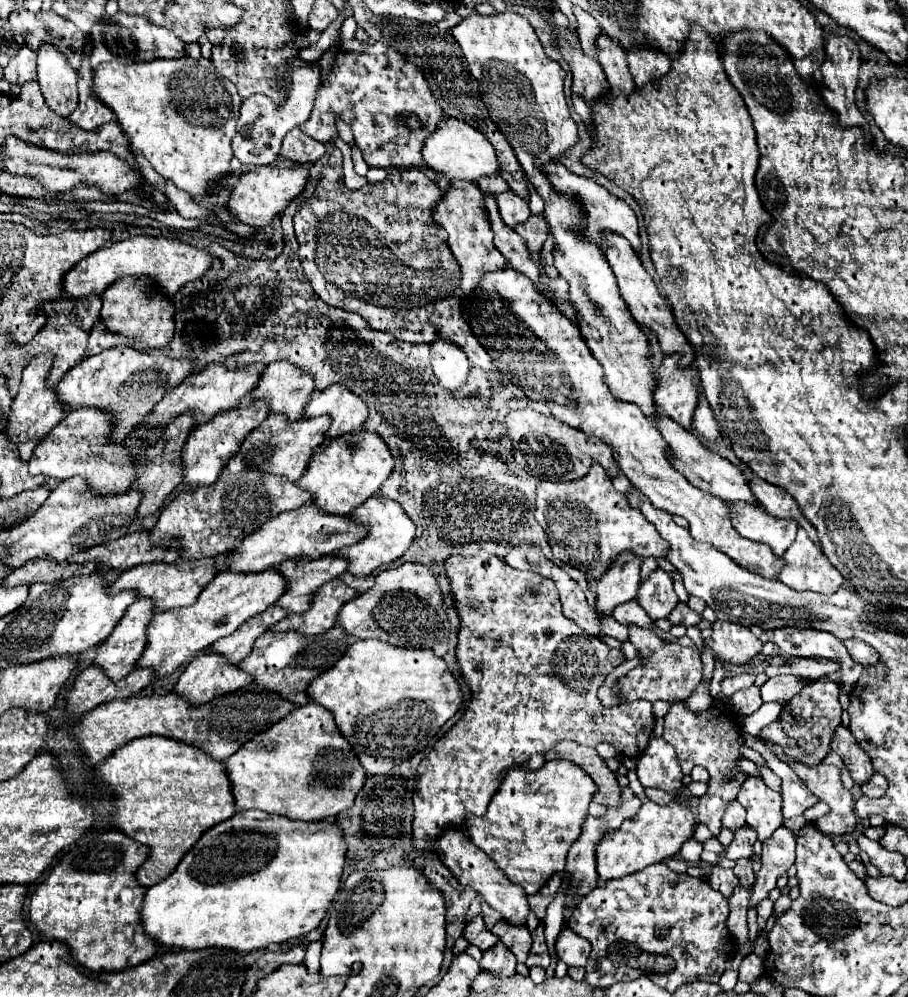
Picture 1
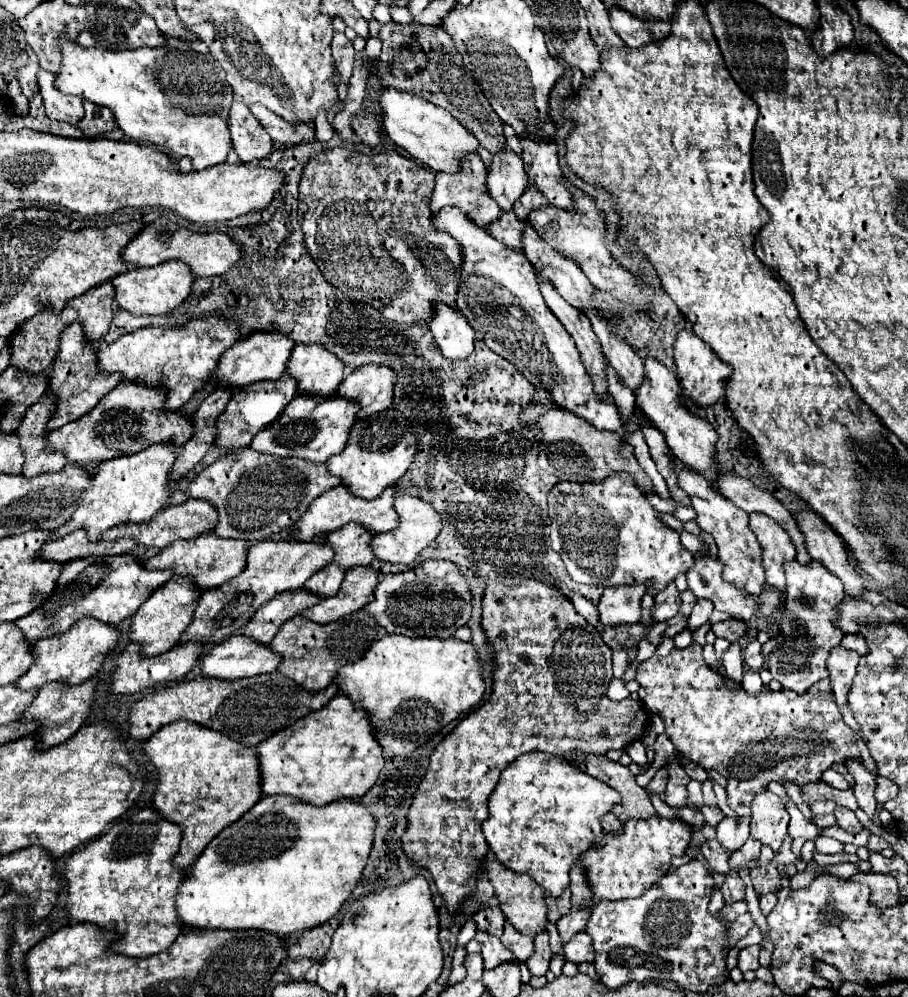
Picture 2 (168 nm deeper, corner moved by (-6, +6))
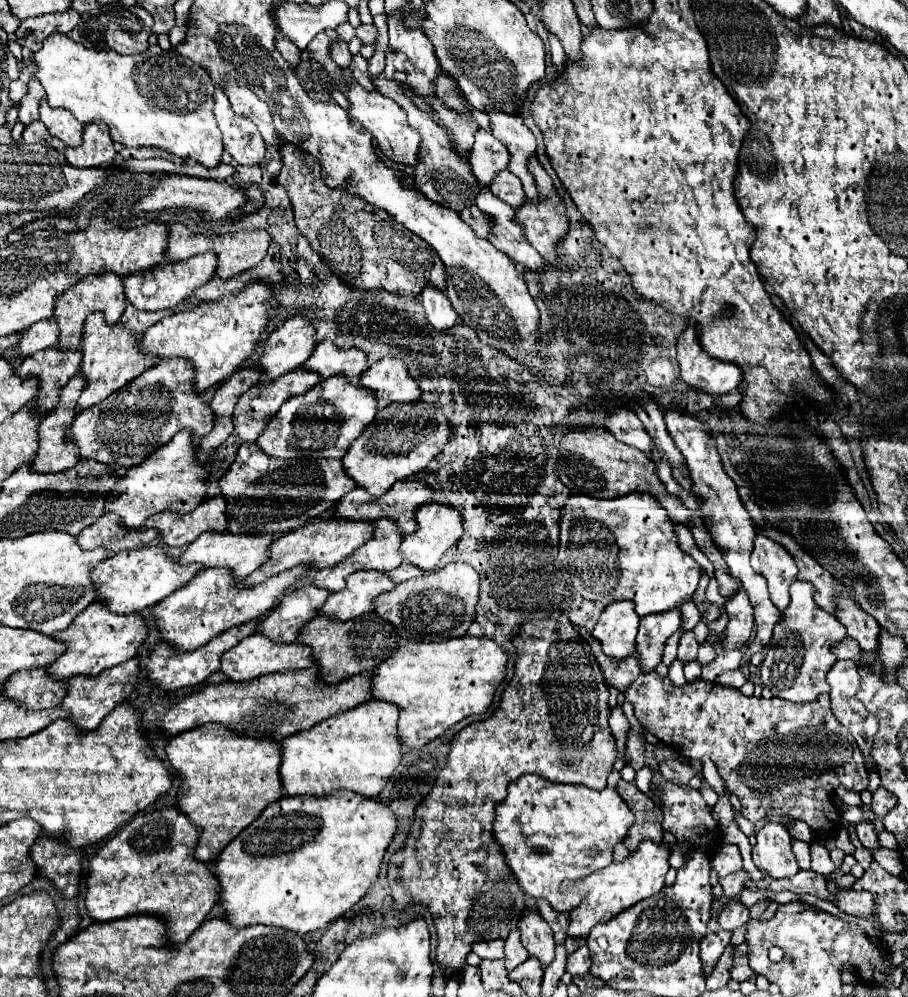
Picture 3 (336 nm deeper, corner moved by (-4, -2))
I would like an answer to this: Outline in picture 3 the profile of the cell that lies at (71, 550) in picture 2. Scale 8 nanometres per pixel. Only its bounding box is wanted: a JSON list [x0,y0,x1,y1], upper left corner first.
[77,512,133,550]

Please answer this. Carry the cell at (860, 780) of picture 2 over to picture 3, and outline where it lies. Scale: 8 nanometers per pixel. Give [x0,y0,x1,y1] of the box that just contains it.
[857,822,879,852]

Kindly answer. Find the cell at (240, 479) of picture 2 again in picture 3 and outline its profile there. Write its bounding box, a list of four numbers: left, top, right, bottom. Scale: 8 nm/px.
[221,444,357,534]

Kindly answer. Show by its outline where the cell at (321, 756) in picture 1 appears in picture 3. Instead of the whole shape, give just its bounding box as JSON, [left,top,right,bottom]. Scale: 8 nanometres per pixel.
[281,700,403,798]

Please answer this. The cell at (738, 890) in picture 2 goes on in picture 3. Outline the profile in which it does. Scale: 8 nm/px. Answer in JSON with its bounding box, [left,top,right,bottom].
[719,900,749,932]

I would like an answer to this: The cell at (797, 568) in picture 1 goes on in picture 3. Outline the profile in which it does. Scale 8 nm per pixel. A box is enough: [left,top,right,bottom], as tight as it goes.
[759,580,847,702]

